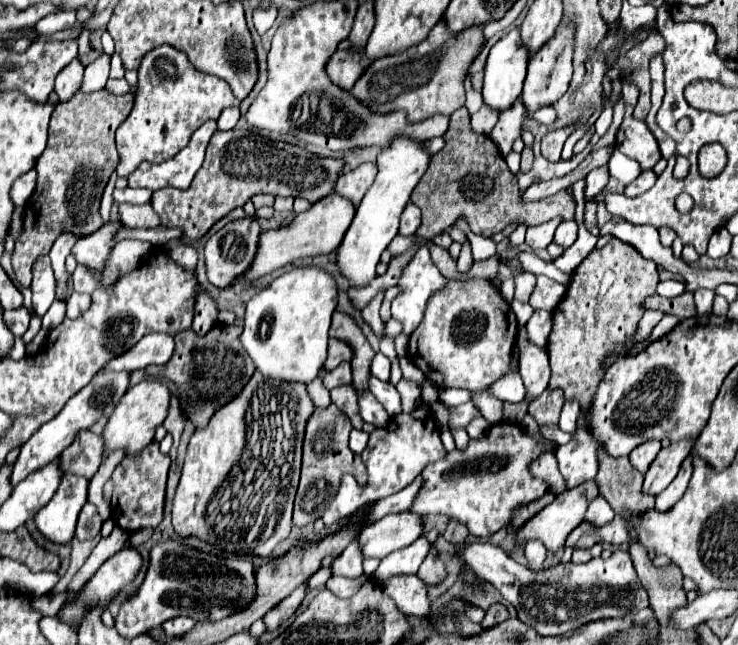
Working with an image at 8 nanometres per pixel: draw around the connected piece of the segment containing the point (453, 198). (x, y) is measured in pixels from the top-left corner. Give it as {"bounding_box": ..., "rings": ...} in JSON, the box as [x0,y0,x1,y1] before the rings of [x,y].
{"bounding_box":[411,107,577,239],"rings":[[[467,107],[451,113],[449,129],[445,131],[443,139],[445,147],[431,157],[425,175],[411,193],[411,201],[423,211],[423,223],[417,229],[419,237],[431,239],[439,235],[451,227],[459,215],[465,215],[471,231],[483,237],[499,233],[511,221],[541,225],[555,217],[575,217],[577,203],[567,191],[559,191],[557,195],[539,201],[521,201],[517,179],[509,171],[505,159],[499,157],[495,143],[487,135],[477,135],[471,131]]]}

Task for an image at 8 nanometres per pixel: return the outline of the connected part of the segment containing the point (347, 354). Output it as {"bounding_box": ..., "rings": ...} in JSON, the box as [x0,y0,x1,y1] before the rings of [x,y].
{"bounding_box":[325,339,353,369],"rings":[[[329,339],[329,355],[325,361],[325,369],[335,369],[339,363],[343,363],[345,359],[353,357],[353,349],[351,345],[347,345],[347,341],[341,339]]]}

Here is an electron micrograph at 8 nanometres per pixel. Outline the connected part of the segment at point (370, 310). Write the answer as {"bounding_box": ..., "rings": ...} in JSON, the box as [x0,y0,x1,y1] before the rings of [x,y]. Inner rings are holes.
{"bounding_box":[363,293,383,335],"rings":[[[379,293],[379,295],[363,309],[363,319],[373,327],[375,335],[381,335],[381,333],[383,333],[383,321],[381,321],[381,317],[379,317],[381,299],[383,299],[383,293]]]}

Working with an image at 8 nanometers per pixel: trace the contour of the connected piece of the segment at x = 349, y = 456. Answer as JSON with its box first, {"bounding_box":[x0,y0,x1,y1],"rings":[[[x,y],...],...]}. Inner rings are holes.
{"bounding_box":[293,405,367,527],"rings":[[[329,405],[325,409],[315,409],[313,415],[307,421],[307,435],[303,437],[303,465],[301,465],[301,481],[299,481],[299,489],[297,489],[297,497],[295,497],[295,511],[293,511],[293,523],[299,527],[305,527],[307,523],[313,523],[315,519],[319,519],[327,505],[331,505],[331,501],[335,499],[339,485],[341,485],[341,477],[345,473],[353,473],[357,477],[357,481],[365,481],[367,479],[367,469],[361,461],[361,457],[357,453],[353,453],[347,445],[349,441],[349,433],[351,433],[353,425],[349,421],[349,417],[337,409],[337,405]]]}

